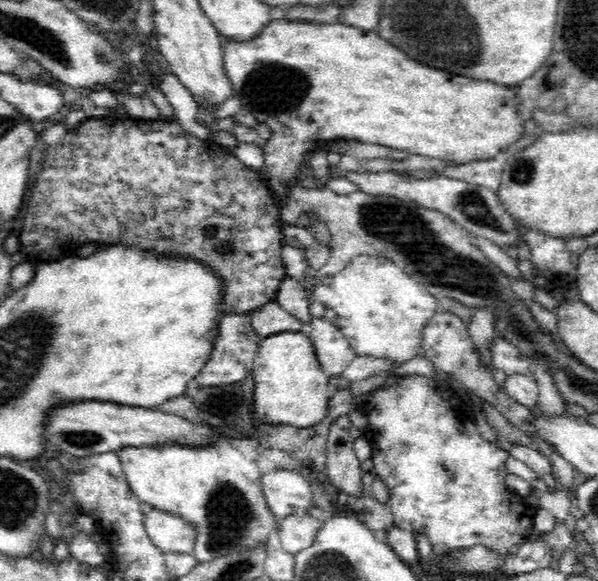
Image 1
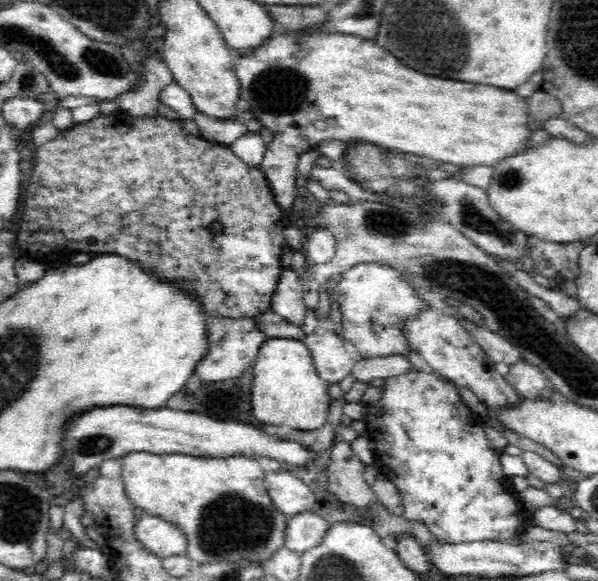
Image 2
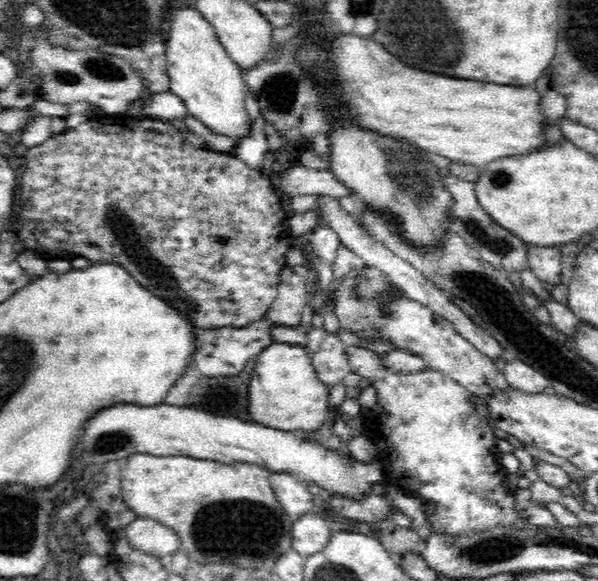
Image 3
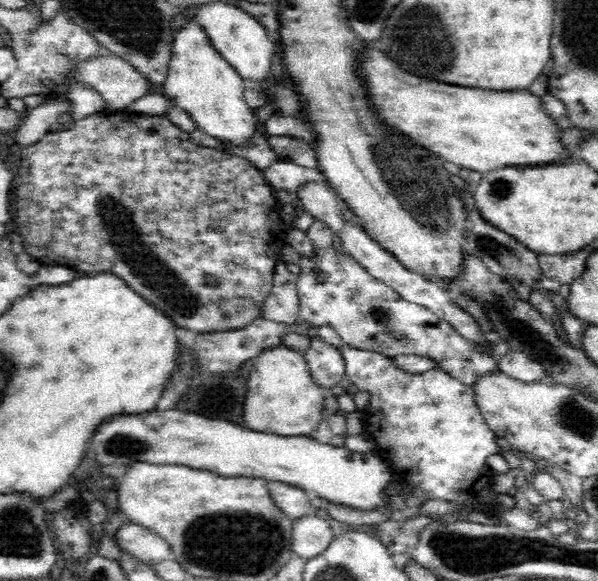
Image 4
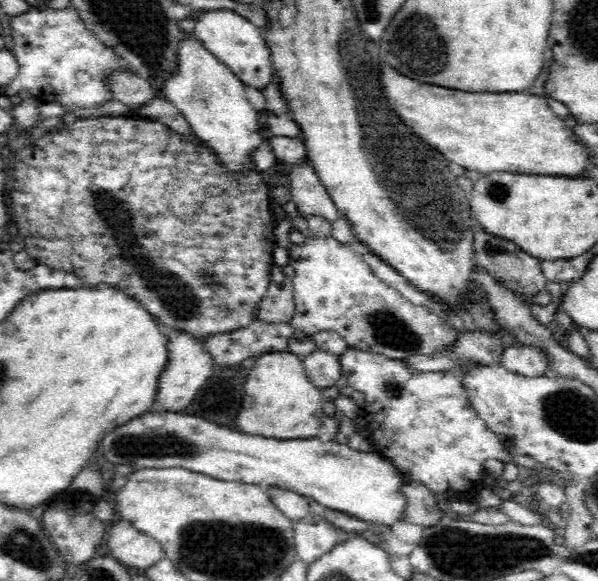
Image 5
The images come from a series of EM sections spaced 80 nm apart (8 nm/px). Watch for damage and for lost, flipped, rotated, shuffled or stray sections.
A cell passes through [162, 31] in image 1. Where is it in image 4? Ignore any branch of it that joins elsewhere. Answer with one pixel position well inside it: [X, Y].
[202, 83]

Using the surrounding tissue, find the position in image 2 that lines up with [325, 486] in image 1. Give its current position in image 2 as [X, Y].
[328, 485]

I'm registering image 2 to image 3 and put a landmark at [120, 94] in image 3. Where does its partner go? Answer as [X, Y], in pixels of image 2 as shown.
[122, 90]

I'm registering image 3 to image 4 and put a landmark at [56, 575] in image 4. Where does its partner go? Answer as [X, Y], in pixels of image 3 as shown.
[52, 579]

